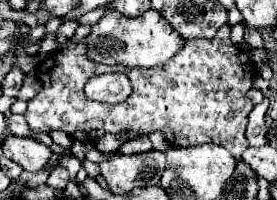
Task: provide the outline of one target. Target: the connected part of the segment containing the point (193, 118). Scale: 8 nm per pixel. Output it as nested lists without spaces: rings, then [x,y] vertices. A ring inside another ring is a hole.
[[[225,24],[211,40],[185,40],[173,60],[155,68],[103,66],[87,58],[85,42],[73,44],[69,40],[63,50],[51,54],[39,66],[37,78],[41,80],[41,90],[29,100],[25,120],[35,134],[63,130],[79,142],[95,142],[95,138],[109,132],[129,132],[129,136],[135,138],[159,130],[173,146],[187,148],[213,142],[227,148],[235,158],[241,158],[241,152],[249,146],[245,128],[253,102],[245,94],[253,86],[255,66],[249,56],[231,42],[229,30],[231,26]],[[107,72],[129,76],[133,92],[123,104],[111,106],[87,100],[85,96],[85,82],[95,74]]]

